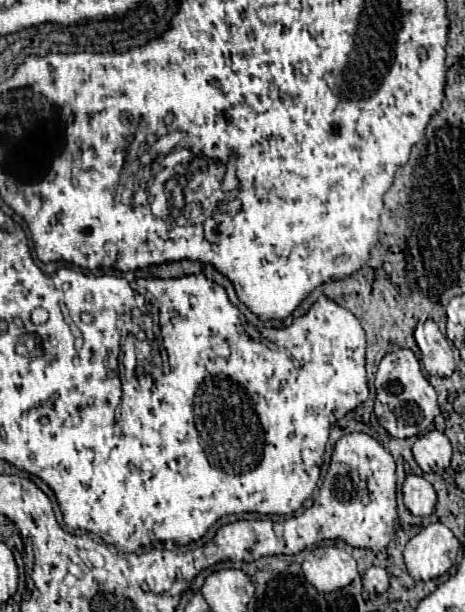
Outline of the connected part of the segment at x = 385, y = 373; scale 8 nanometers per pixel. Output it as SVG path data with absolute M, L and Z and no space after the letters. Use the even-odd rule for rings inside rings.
M408 348L390 352L382 358L376 372L374 386L376 386L374 414L390 436L396 436L396 438L418 436L432 424L434 416L440 412L436 390L424 378L418 358Z

